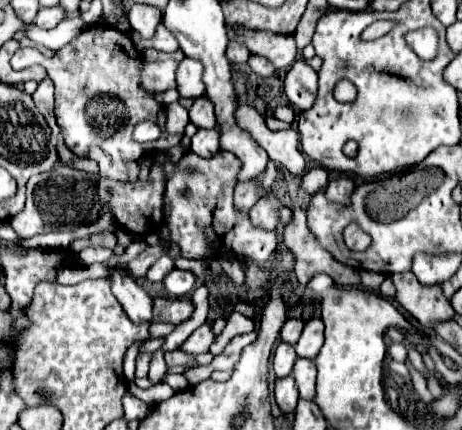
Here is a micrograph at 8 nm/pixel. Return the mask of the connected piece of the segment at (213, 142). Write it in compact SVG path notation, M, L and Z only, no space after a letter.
M216 128L198 130L192 136L192 148L190 150L202 158L212 158L214 154L218 154L218 138L220 138L220 132Z

